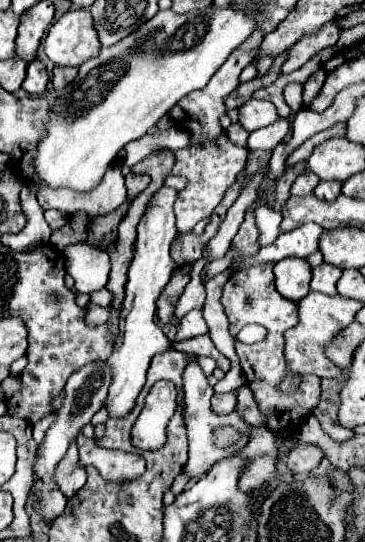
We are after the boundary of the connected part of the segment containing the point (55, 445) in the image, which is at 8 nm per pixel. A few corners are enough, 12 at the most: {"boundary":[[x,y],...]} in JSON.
{"boundary":[[107,361],[67,379],[65,399],[37,447],[33,509],[51,525],[67,497],[53,479],[81,429],[103,407]]}

